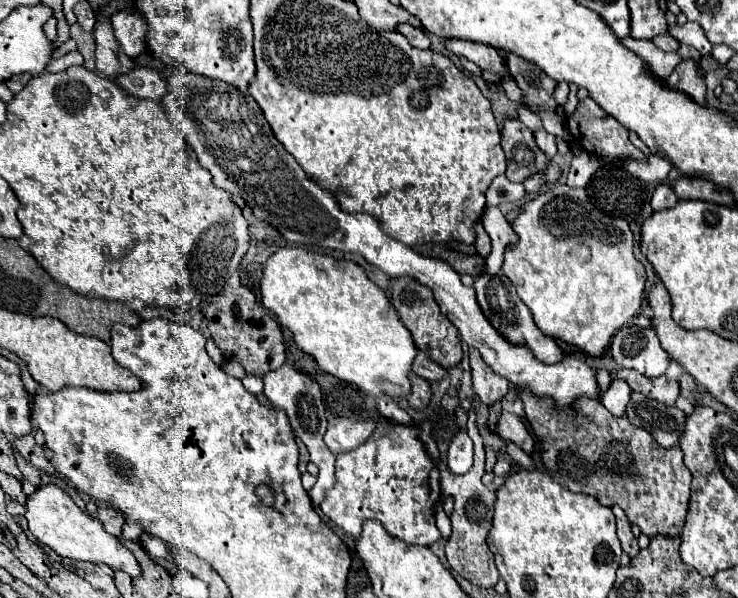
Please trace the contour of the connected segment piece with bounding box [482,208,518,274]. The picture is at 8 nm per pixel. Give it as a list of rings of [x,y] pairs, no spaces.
[[[486,208],[482,222],[484,222],[488,236],[492,238],[492,252],[486,258],[488,264],[486,264],[484,272],[498,274],[500,268],[502,268],[502,262],[504,262],[504,250],[510,244],[518,242],[518,234],[512,230],[512,224],[504,218],[500,208]]]

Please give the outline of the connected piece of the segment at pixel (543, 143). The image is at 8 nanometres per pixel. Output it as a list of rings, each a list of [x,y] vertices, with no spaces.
[[[542,128],[542,130],[536,130],[536,132],[534,132],[534,138],[536,138],[536,144],[540,146],[540,150],[544,150],[548,158],[554,158],[554,156],[556,156],[556,152],[558,152],[558,148],[556,148],[556,136],[548,134],[548,132]]]

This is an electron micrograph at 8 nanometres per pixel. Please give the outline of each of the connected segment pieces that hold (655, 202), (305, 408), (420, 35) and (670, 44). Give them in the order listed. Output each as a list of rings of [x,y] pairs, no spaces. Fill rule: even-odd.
[[[658,184],[654,188],[654,194],[652,194],[652,210],[664,210],[664,208],[670,208],[672,204],[678,202],[678,196],[672,192],[672,188],[668,188],[668,184]]]
[[[284,364],[280,366],[278,370],[272,370],[268,372],[264,378],[264,394],[266,398],[274,404],[274,408],[280,408],[280,410],[286,410],[290,422],[292,422],[292,428],[296,432],[296,436],[308,446],[308,452],[310,452],[310,460],[320,468],[320,474],[318,474],[318,482],[314,484],[314,488],[310,490],[310,498],[312,498],[312,504],[318,508],[322,504],[322,500],[326,498],[326,492],[336,484],[336,456],[326,448],[326,444],[322,442],[322,436],[326,432],[328,418],[327,408],[323,402],[322,394],[320,394],[320,386],[316,380],[312,380],[308,374],[302,374],[298,372],[296,368]]]
[[[404,22],[404,24],[396,26],[396,30],[398,30],[400,34],[404,34],[412,46],[416,46],[416,48],[424,48],[424,50],[430,48],[430,40],[428,40],[428,36],[424,34],[422,28],[416,28],[416,26],[412,26],[410,22]]]
[[[660,34],[660,36],[656,36],[656,38],[652,38],[652,42],[660,48],[660,50],[664,50],[664,52],[676,52],[678,50],[678,42],[676,42],[676,38],[672,38],[670,34]]]

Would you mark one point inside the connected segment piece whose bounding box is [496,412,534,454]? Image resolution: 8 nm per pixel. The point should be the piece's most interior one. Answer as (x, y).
(510, 427)

